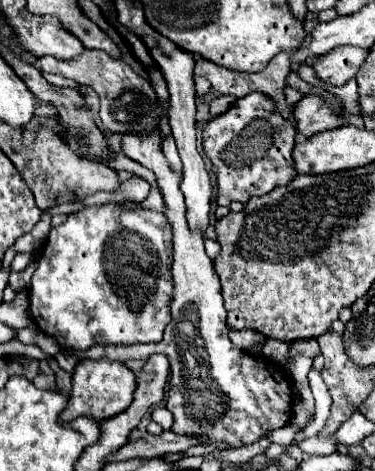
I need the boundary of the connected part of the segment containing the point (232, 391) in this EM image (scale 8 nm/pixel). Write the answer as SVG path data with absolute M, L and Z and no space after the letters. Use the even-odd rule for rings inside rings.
M154 132L148 138L138 138L134 134L122 136L122 148L124 154L142 166L150 168L156 174L160 192L166 202L166 218L172 226L174 232L174 264L172 264L172 276L174 276L174 300L172 300L172 320L166 326L164 338L158 344L136 344L136 346L94 346L88 348L86 352L76 352L74 356L78 360L84 358L112 358L126 362L130 358L138 360L140 354L166 354L170 358L172 366L172 378L170 378L170 390L168 390L168 404L166 408L174 416L172 432L178 436L190 436L198 440L198 444L208 446L208 444L222 444L226 442L232 448L246 446L256 442L266 430L270 428L282 428L290 420L290 408L292 408L292 386L288 380L288 370L274 360L266 356L252 356L238 346L232 344L228 338L228 322L226 322L226 308L224 300L220 294L220 278L214 270L212 260L204 252L204 238L200 232L192 232L186 224L186 206L184 206L184 196L180 192L180 180L182 174L176 174L170 170L162 150L160 150L160 134Z

